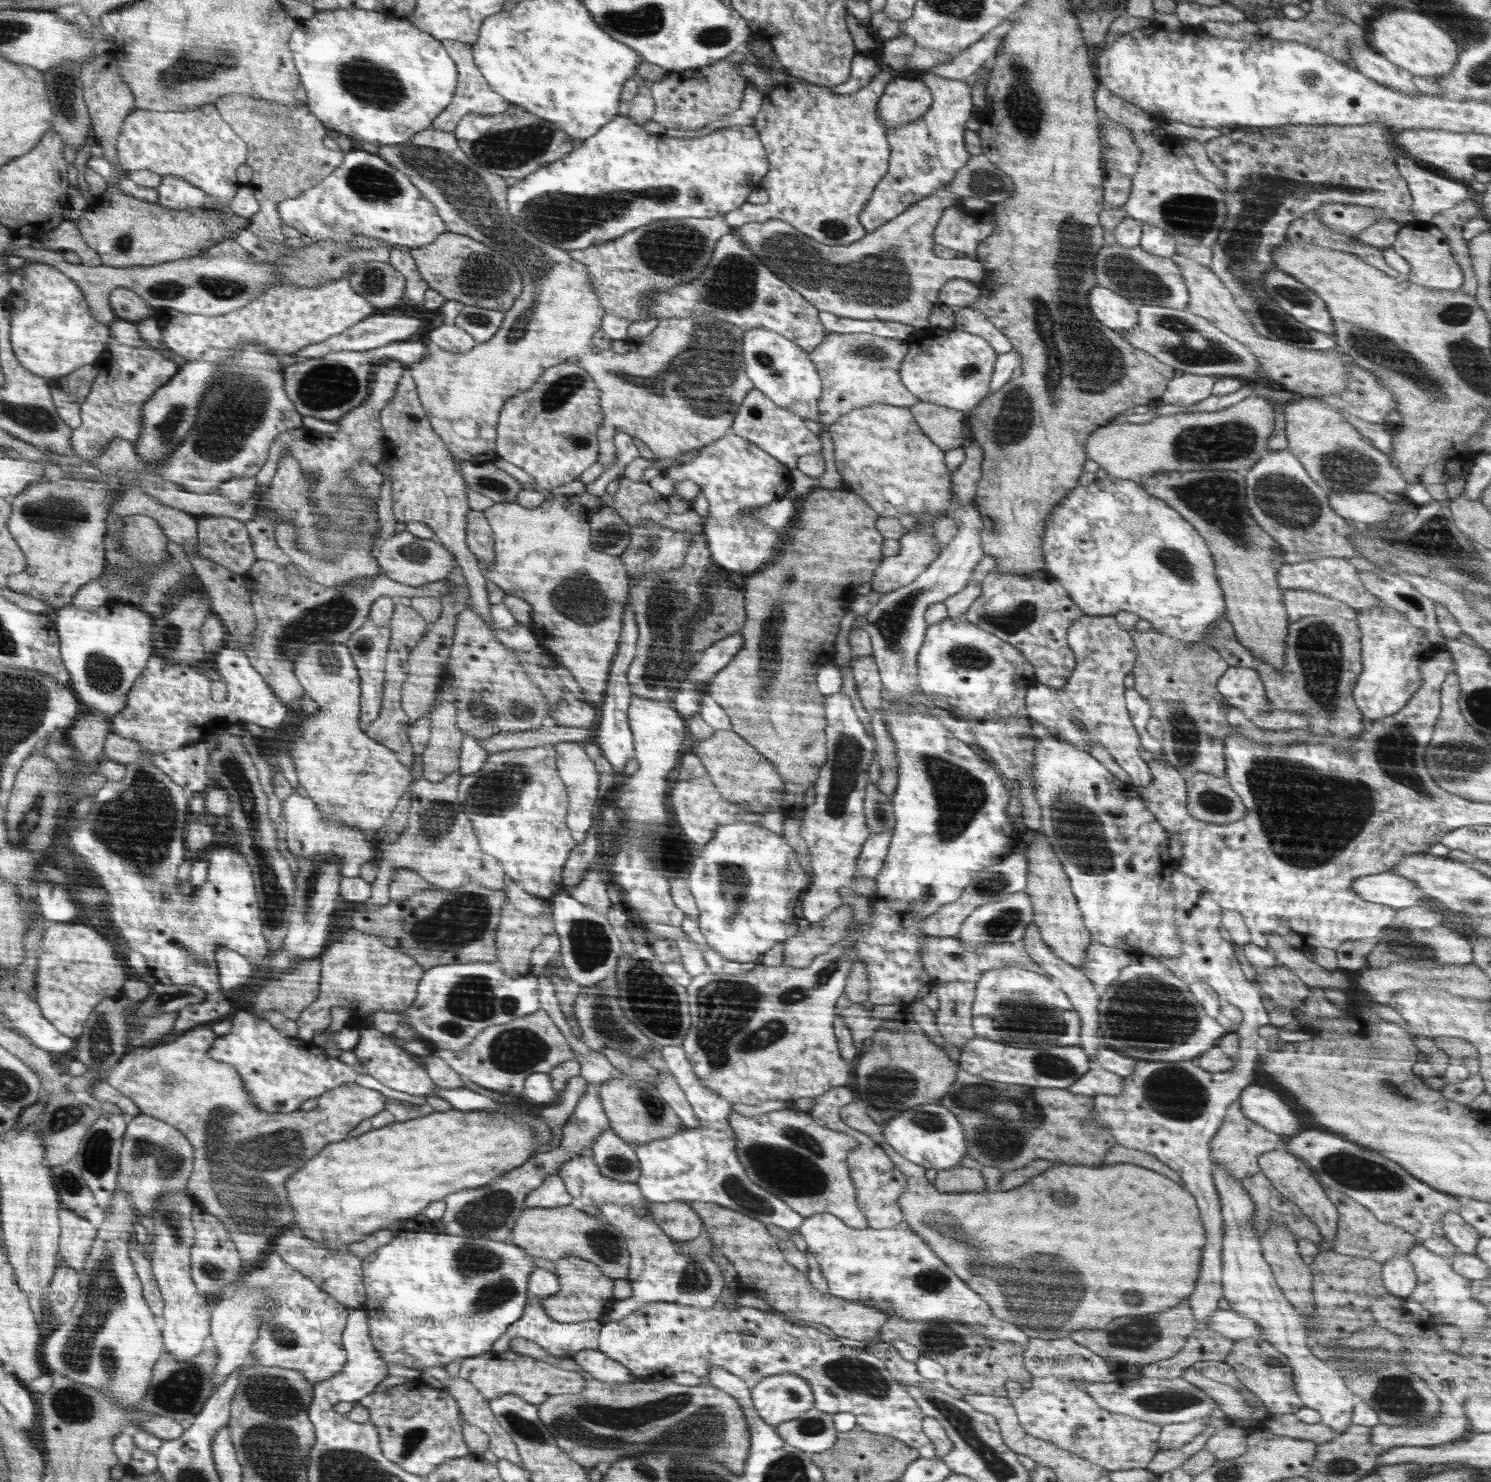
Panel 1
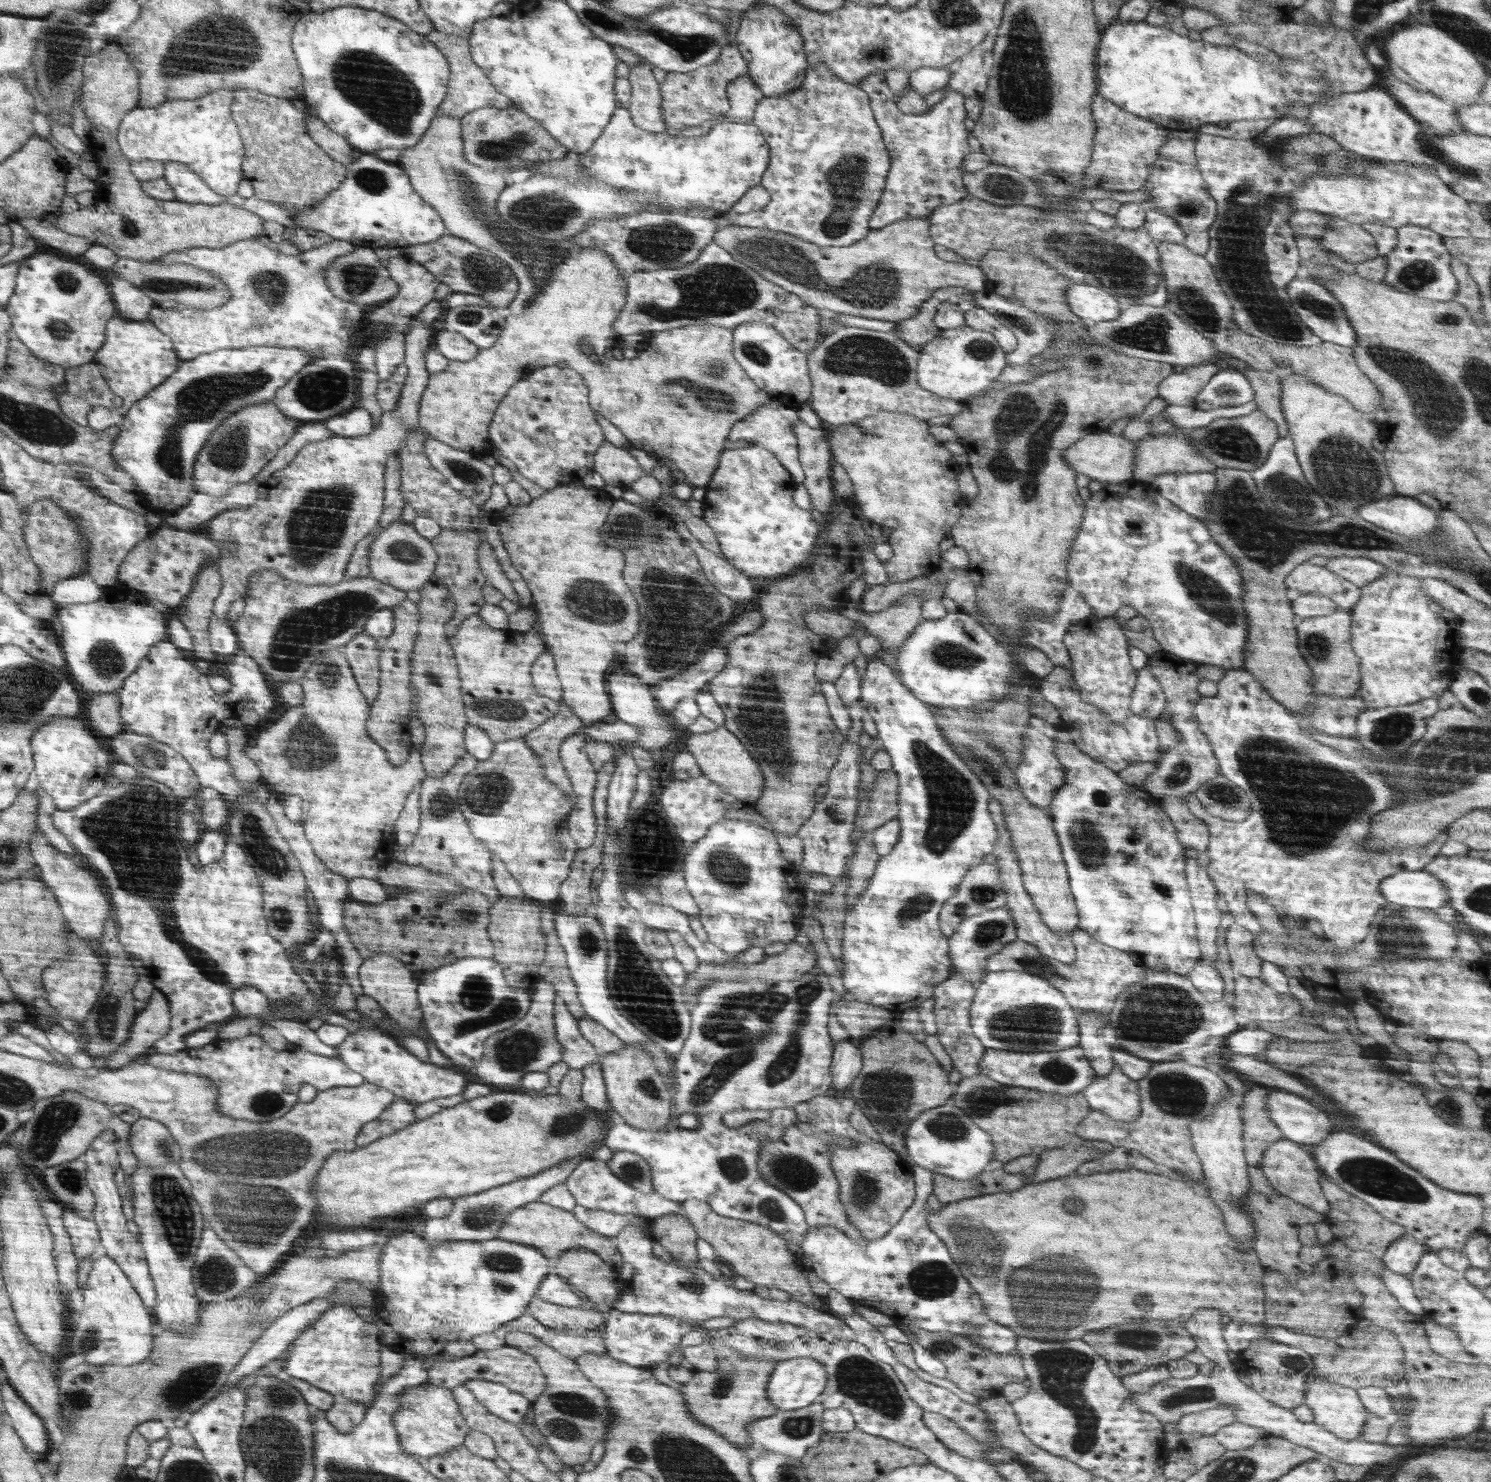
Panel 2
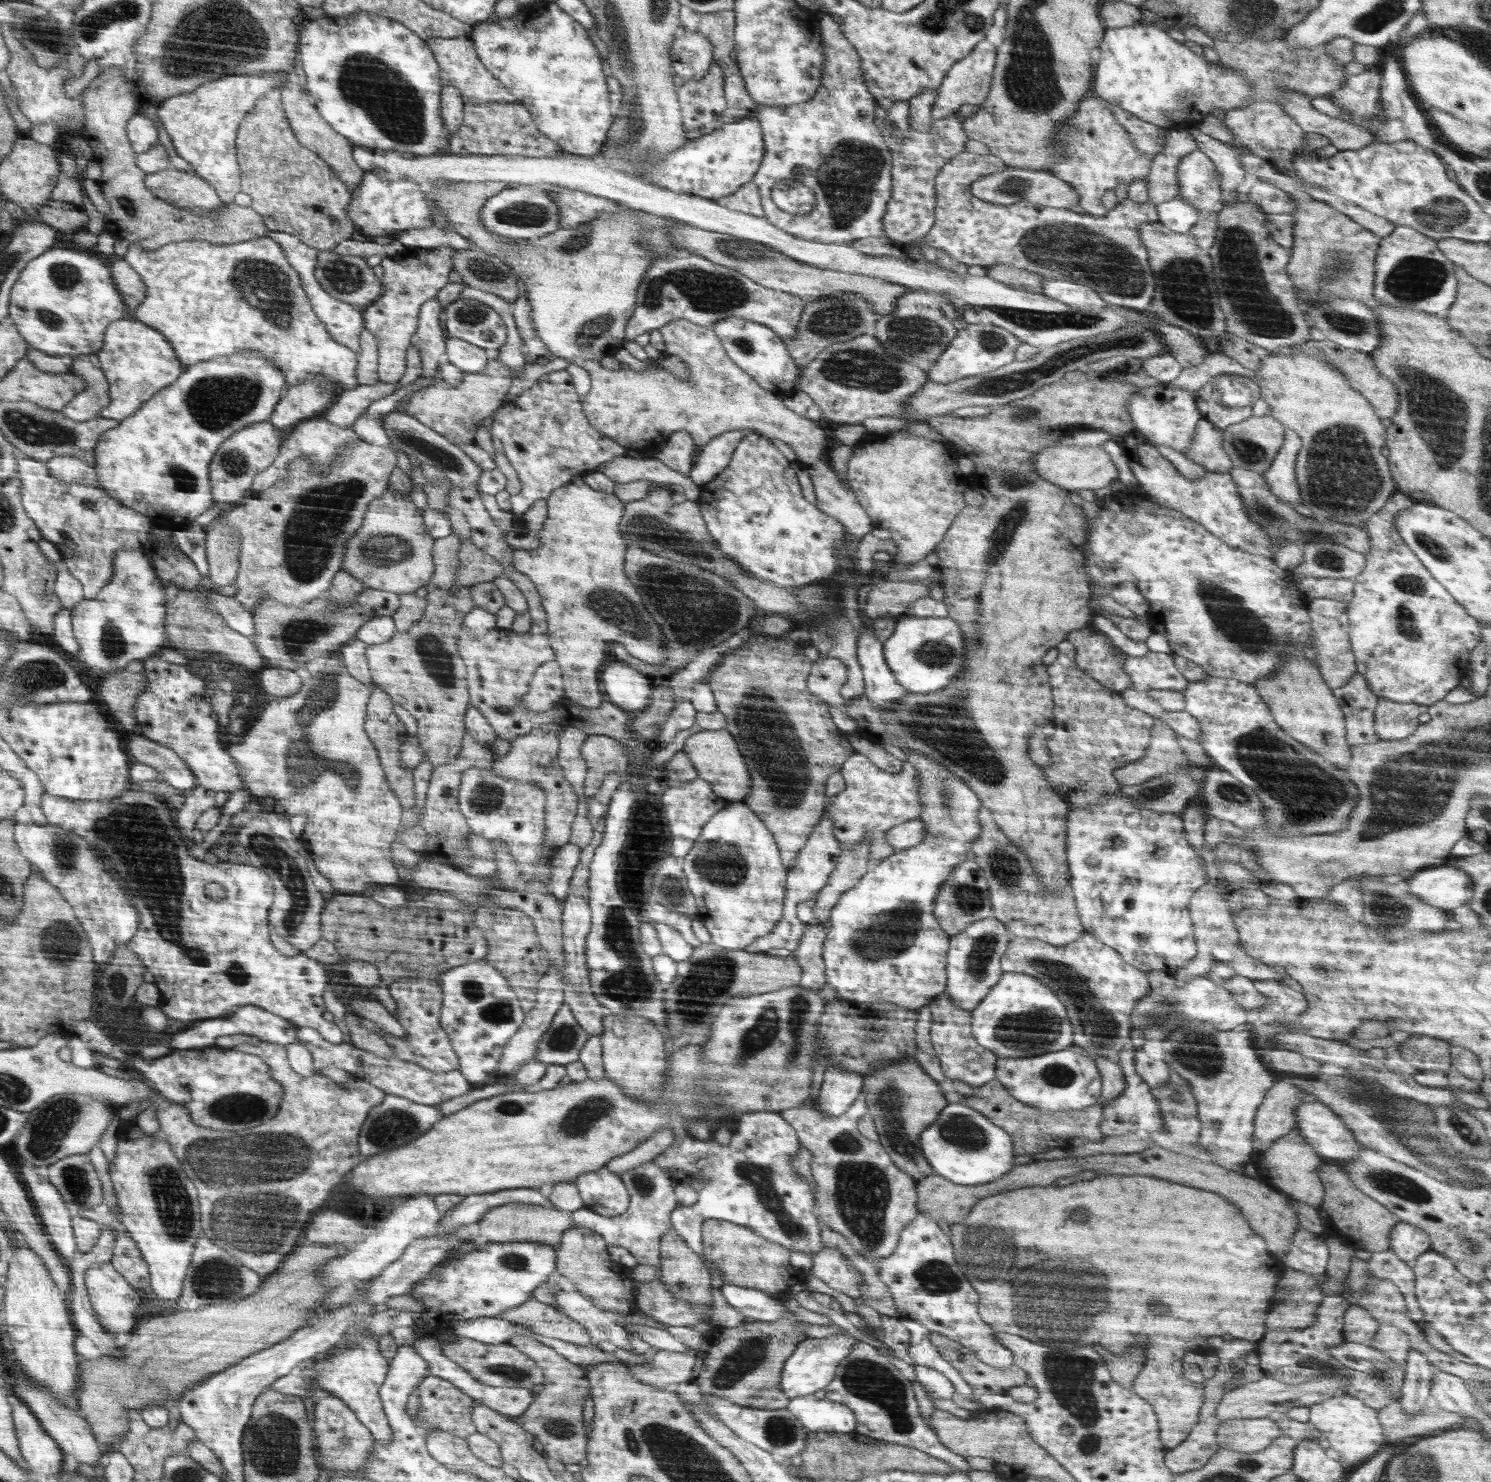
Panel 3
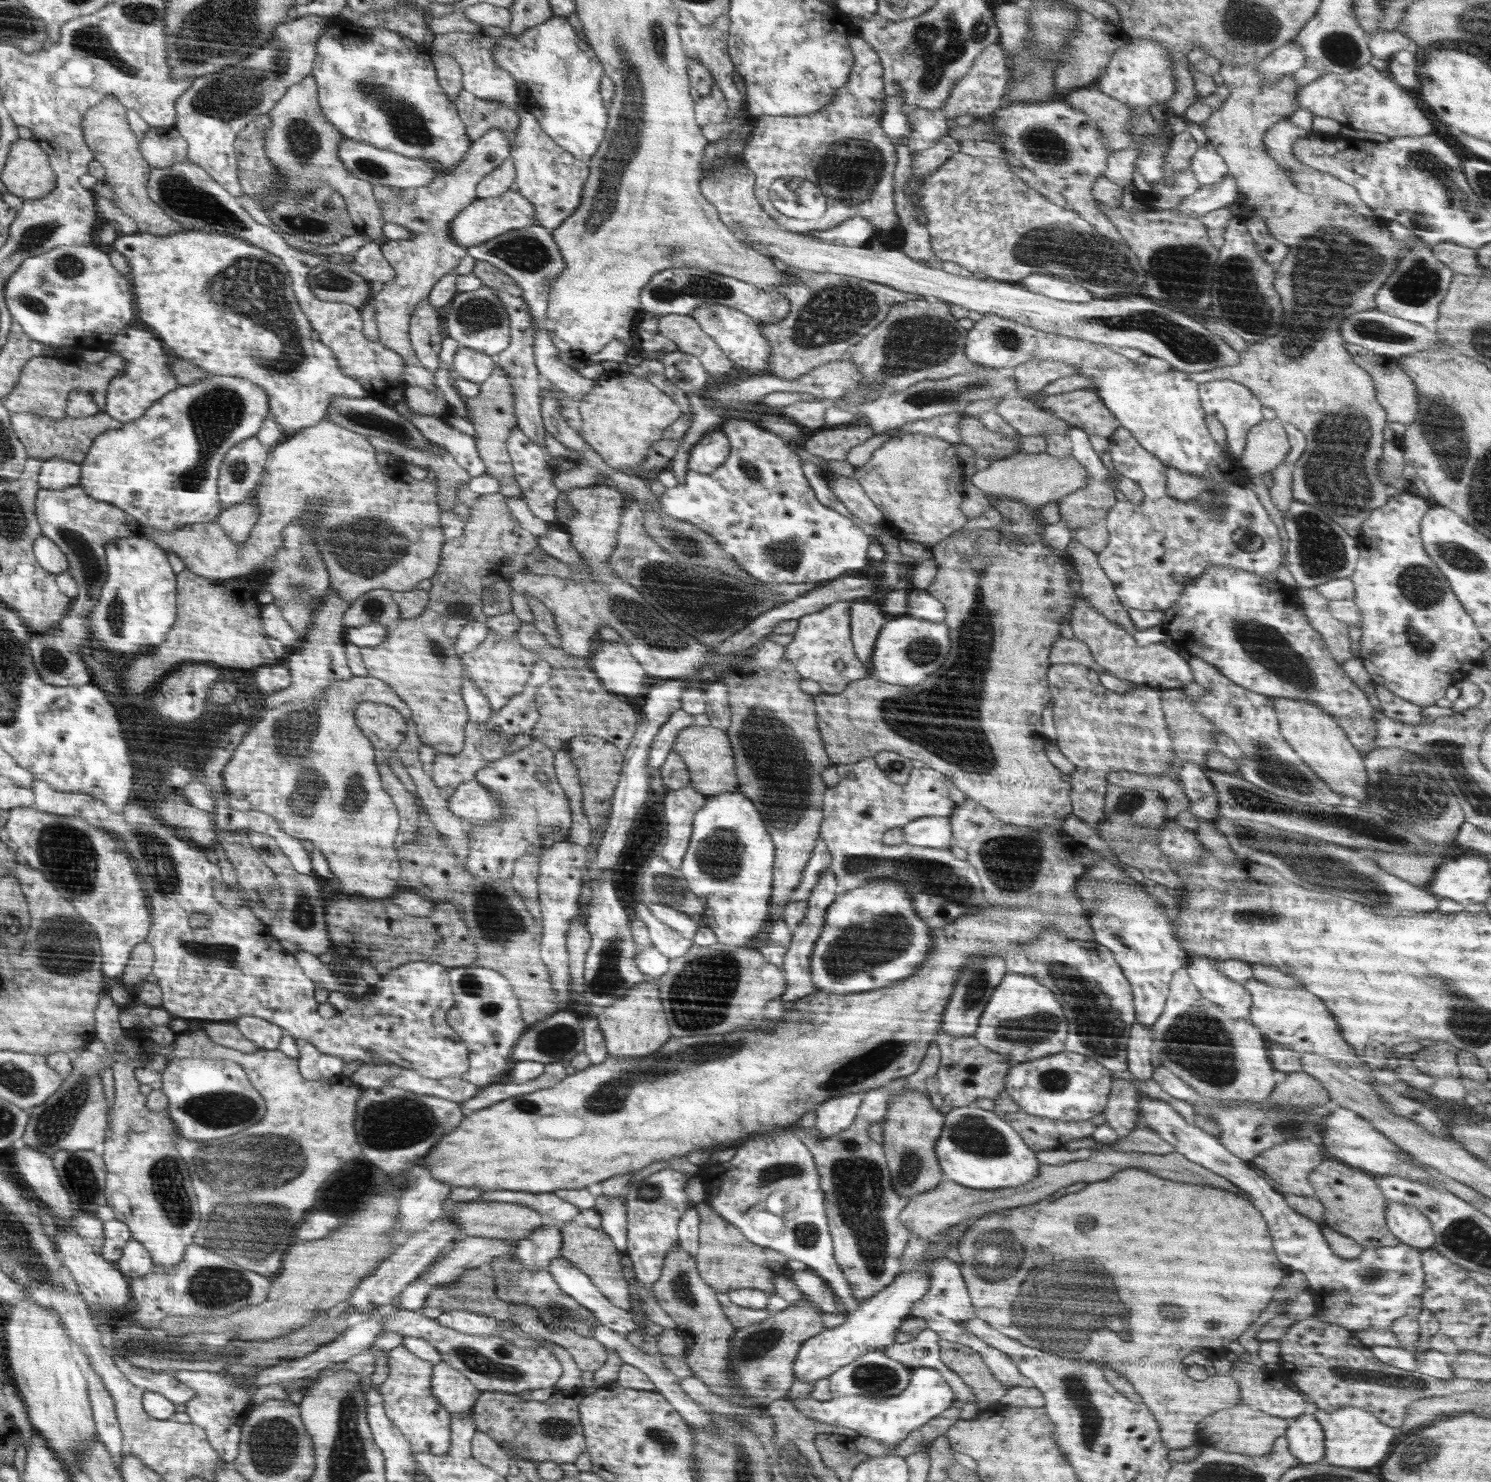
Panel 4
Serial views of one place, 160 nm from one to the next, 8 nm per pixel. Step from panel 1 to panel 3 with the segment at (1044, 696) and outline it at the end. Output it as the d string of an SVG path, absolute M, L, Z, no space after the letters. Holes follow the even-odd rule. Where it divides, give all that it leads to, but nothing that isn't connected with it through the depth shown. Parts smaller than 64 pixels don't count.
M1089 623L1080 630L1073 630L1068 636L1067 640L1076 651L1076 662L1079 669L1085 672L1088 676L1094 677L1094 680L1104 686L1106 690L1114 691L1121 694L1124 690L1132 689L1132 681L1127 675L1127 672L1123 669L1123 662L1125 661L1124 652L1120 651L1117 647L1114 647L1110 637L1104 633L1098 631L1096 627Z

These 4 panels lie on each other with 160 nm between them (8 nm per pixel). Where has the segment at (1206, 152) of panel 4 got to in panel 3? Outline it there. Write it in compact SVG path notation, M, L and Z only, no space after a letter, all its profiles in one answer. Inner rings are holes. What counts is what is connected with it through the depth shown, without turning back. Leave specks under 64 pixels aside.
M1196 150L1182 158L1177 166L1180 185L1178 197L1199 210L1199 220L1218 209L1221 201L1221 179L1214 163L1202 151Z

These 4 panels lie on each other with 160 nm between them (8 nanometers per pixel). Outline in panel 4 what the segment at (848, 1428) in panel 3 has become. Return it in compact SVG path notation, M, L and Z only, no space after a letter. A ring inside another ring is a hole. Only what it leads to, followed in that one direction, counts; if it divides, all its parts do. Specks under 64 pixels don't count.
M922 1366L911 1368L910 1372L910 1384L904 1392L900 1392L900 1396L892 1396L886 1400L872 1400L864 1396L842 1396L823 1403L817 1402L810 1396L796 1399L794 1408L818 1422L852 1429L858 1433L858 1436L871 1438L882 1445L900 1445L910 1433L948 1408L952 1408L956 1402L953 1391L939 1370Z

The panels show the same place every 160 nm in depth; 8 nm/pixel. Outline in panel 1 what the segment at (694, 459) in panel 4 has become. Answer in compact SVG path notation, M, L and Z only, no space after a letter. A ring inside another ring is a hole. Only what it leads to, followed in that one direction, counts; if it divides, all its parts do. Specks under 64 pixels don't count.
M758 389L751 390L745 396L742 405L734 416L734 423L730 432L762 448L764 452L776 458L778 462L786 464L790 470L797 467L798 459L801 456L822 454L822 450L827 447L827 442L808 430L800 417L792 414L792 412L786 412L784 408L778 408L772 400Z

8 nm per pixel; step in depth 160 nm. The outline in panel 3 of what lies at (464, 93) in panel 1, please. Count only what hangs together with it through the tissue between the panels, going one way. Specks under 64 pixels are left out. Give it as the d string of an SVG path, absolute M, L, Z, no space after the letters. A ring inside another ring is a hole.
M469 35L452 38L432 38L427 43L433 49L433 55L441 66L444 85L455 86L463 96L463 102L471 103L514 103L517 97L481 64L474 40Z

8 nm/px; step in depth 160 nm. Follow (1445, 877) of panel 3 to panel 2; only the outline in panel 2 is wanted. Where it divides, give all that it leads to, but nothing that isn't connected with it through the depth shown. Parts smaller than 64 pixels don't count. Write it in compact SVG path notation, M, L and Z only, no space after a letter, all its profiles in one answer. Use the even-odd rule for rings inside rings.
M1424 869L1400 871L1385 878L1378 888L1384 900L1402 907L1434 911L1435 908L1446 907L1450 900L1442 881Z

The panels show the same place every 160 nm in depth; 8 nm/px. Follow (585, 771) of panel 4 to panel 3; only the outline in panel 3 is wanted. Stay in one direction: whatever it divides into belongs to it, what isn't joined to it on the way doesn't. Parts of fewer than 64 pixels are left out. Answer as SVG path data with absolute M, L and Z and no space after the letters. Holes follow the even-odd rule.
M588 735L582 743L580 752L588 765L584 783L584 793L588 799L596 795L609 772L623 777L628 770L629 758L624 753L625 746L604 735Z

